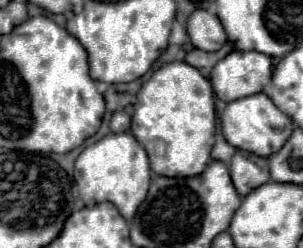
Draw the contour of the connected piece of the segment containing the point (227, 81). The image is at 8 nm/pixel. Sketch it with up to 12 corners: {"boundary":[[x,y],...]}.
{"boundary":[[233,50],[211,70],[223,102],[261,92],[273,62]]}

